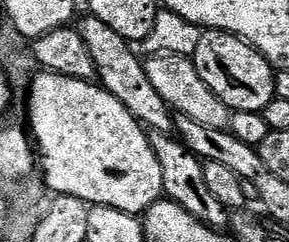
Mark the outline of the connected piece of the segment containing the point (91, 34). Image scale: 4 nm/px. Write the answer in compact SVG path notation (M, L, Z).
M85 16L79 24L79 31L94 62L96 81L105 91L115 96L115 100L119 100L119 104L123 104L123 108L127 108L127 112L131 112L131 116L141 123L142 127L153 132L172 131L175 126L174 111L170 110L163 96L155 92L151 80L147 80L147 72L138 51L124 38L119 37L114 30L107 28L107 24L103 24L103 20L98 18Z

